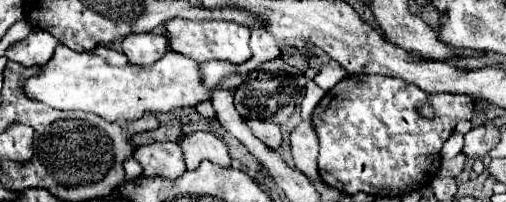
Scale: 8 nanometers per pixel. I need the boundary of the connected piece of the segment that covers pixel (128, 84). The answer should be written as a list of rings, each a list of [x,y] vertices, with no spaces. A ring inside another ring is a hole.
[[[58,43],[54,57],[44,65],[44,71],[24,83],[24,93],[54,109],[80,109],[100,115],[106,121],[140,119],[150,111],[166,113],[176,107],[194,107],[208,99],[208,91],[200,81],[198,63],[174,51],[168,51],[152,65],[134,65],[124,53],[108,47],[76,53],[62,43]]]

